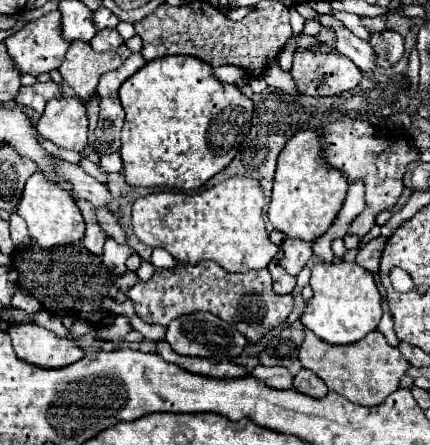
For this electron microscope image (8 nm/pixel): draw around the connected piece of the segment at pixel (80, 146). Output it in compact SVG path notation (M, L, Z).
M77 98L49 100L35 128L57 148L79 154L87 148L87 114L85 104Z

